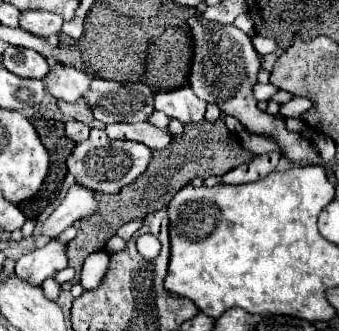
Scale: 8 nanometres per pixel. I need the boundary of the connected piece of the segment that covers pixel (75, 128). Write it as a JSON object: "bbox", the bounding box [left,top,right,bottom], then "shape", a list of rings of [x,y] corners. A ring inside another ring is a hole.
{"bbox":[66,119,90,143],"shape":[[[70,119],[70,121],[66,123],[66,135],[68,135],[72,141],[76,141],[76,143],[84,141],[84,139],[88,137],[88,133],[90,133],[90,127],[88,127],[86,123],[80,123],[80,121],[74,121],[74,119]]]}

